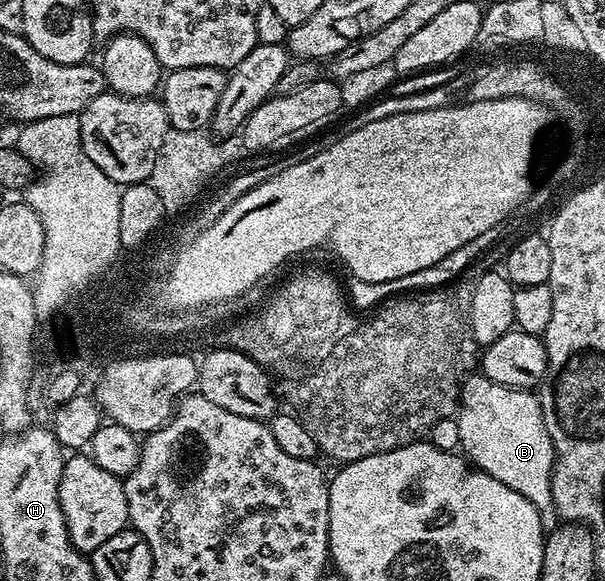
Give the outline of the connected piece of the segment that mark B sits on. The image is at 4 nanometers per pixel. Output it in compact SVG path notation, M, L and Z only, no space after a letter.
M469 376L460 387L455 422L460 437L459 449L471 465L485 470L494 480L502 480L506 488L514 488L514 492L526 496L526 500L538 508L546 524L557 521L552 499L552 466L556 453L550 432L546 432L540 399L535 393L494 384L483 376Z

